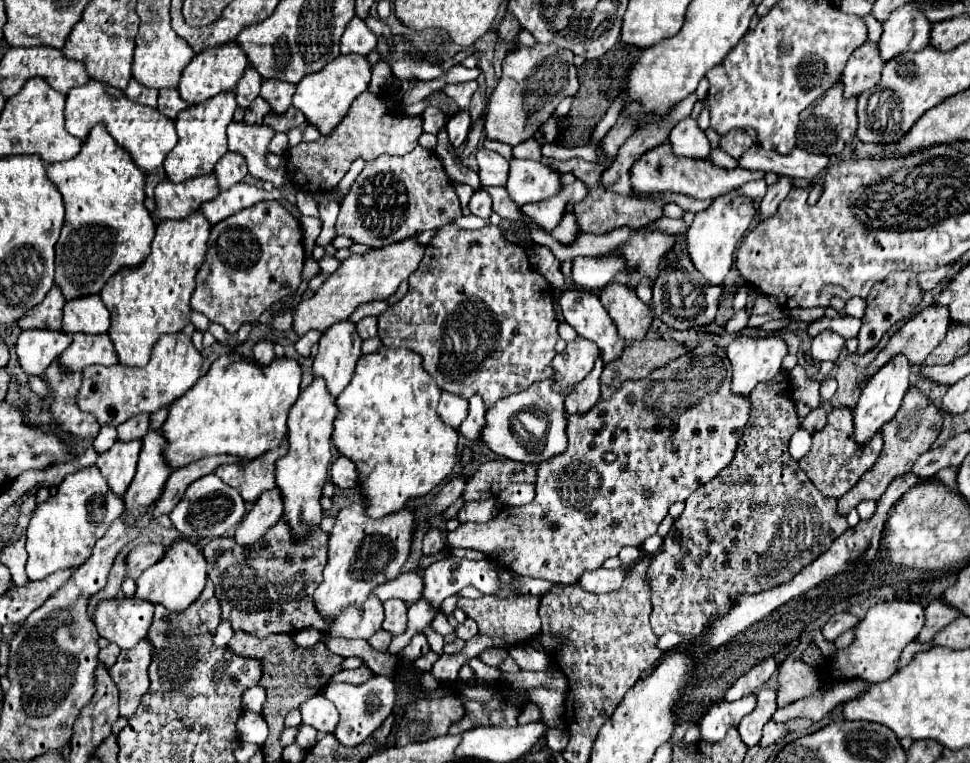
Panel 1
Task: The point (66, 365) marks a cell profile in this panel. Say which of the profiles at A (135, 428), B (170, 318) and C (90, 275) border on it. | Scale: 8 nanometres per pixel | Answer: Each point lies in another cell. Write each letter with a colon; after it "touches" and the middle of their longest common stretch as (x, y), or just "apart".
A: apart
B: touches (113, 346)
C: apart

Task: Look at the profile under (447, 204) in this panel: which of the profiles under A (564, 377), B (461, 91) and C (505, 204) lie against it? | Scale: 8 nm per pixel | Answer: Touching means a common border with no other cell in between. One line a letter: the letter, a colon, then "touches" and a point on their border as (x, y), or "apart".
A: apart
B: apart
C: apart

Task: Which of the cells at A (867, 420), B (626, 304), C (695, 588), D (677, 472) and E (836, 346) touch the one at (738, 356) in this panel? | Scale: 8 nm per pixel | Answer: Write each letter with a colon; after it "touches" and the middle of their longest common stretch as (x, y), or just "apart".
A: apart
B: apart
C: touches (764, 383)
D: touches (730, 377)
E: apart

